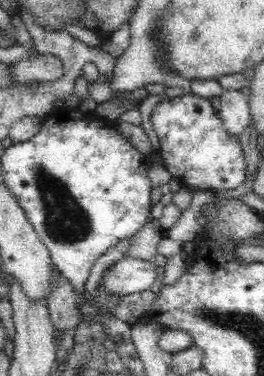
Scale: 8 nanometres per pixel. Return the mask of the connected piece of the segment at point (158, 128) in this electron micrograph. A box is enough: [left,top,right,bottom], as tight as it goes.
[152,96,246,192]

